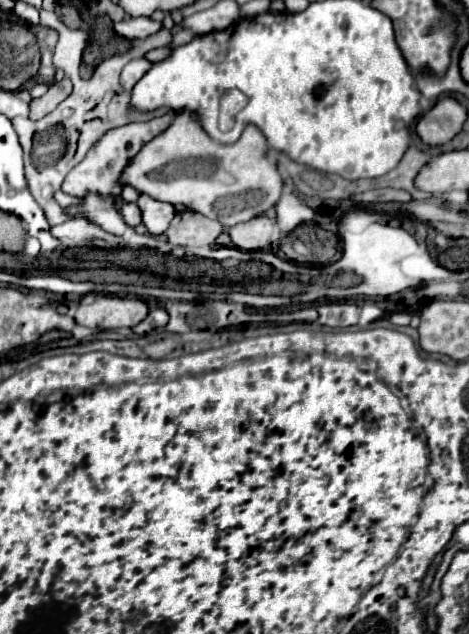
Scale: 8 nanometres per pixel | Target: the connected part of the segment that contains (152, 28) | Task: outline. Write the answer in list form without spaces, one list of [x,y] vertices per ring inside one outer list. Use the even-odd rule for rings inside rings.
[[[125,17],[123,21],[113,23],[113,29],[125,37],[125,39],[143,39],[151,33],[155,33],[161,27],[159,21],[153,21],[149,17]]]

